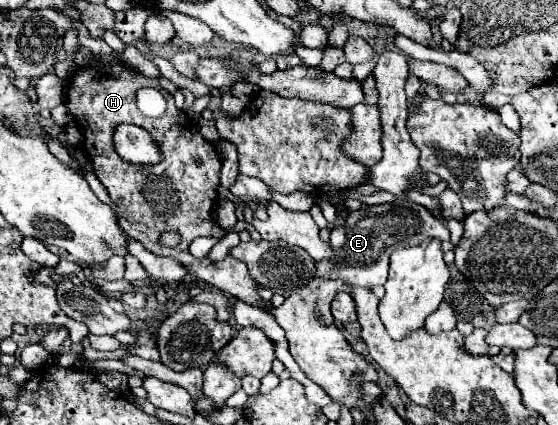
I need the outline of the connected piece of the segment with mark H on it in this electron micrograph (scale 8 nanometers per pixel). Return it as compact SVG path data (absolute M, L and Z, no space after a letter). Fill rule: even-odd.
M117 61L115 65L109 65L107 71L101 67L81 71L69 87L65 103L69 113L83 129L83 149L93 163L95 175L105 185L111 203L119 207L117 221L123 233L139 241L147 251L155 255L169 255L179 259L197 279L211 283L235 299L273 315L273 311L261 299L257 283L249 275L245 263L237 263L235 259L227 257L219 263L211 263L209 259L195 259L189 253L189 245L195 237L225 237L225 231L213 221L213 203L217 203L221 159L217 149L205 141L199 131L187 131L187 117L173 103L167 103L167 111L161 117L145 117L135 103L135 93L141 87L143 77L125 63ZM121 123L133 123L151 133L153 141L161 149L161 161L157 165L129 163L117 155L113 147L113 131ZM169 229L181 235L181 243L173 249L159 245L159 235Z

